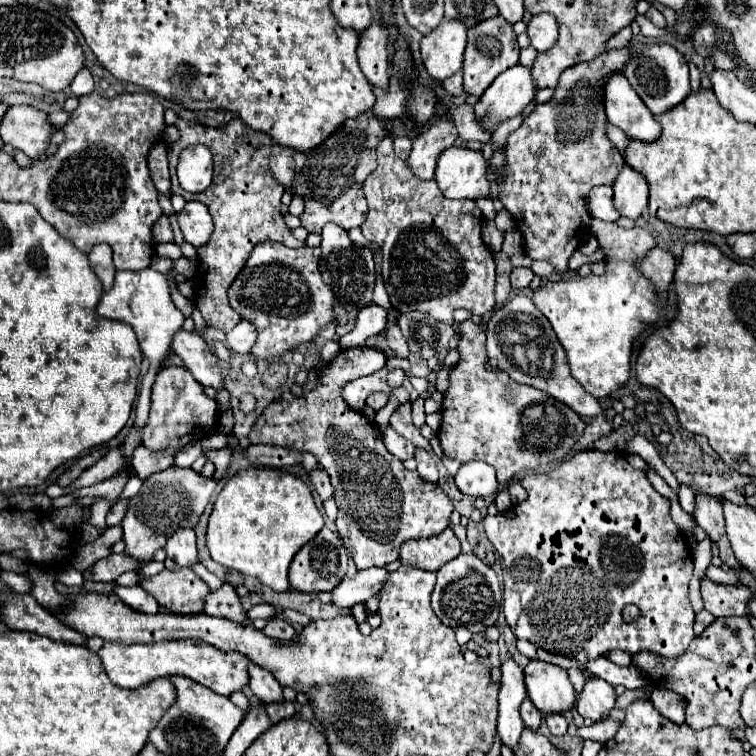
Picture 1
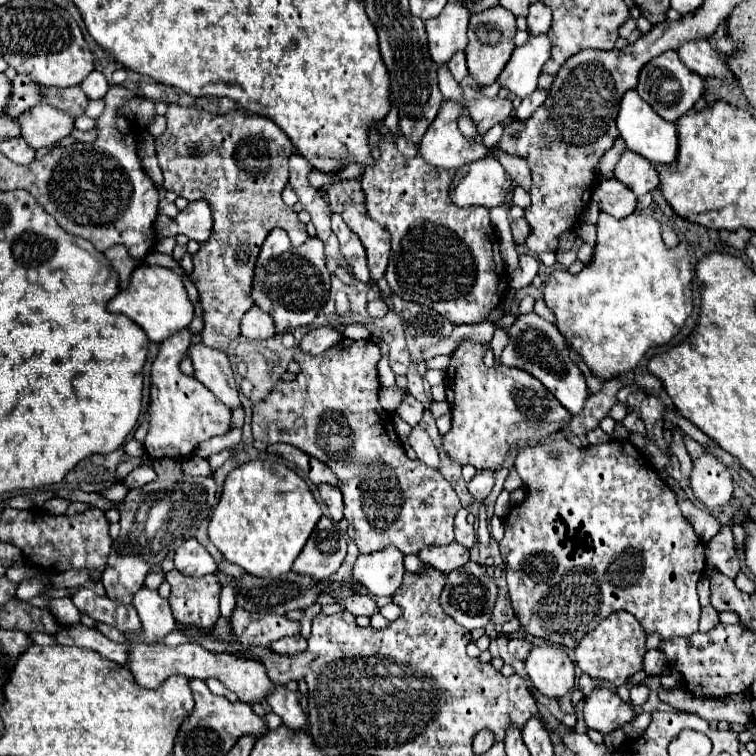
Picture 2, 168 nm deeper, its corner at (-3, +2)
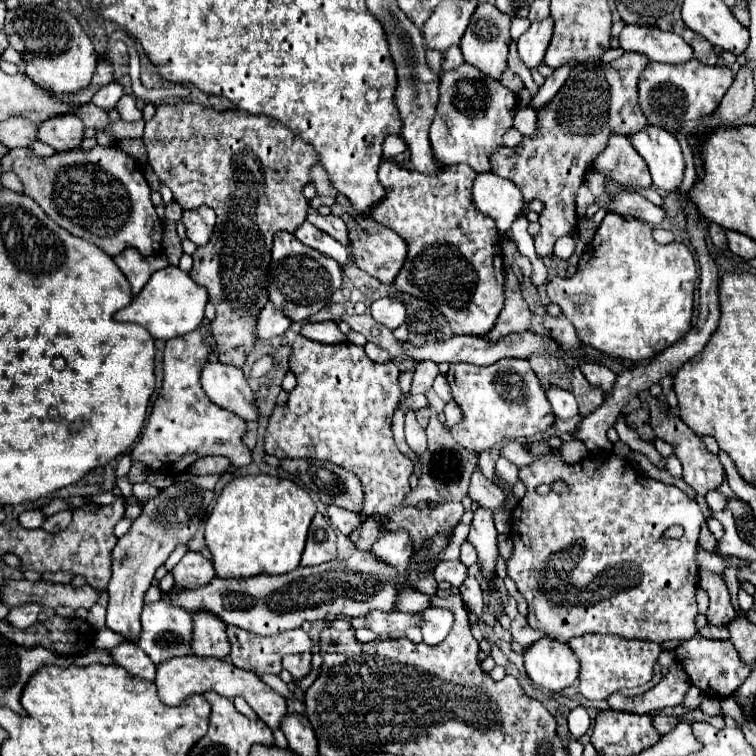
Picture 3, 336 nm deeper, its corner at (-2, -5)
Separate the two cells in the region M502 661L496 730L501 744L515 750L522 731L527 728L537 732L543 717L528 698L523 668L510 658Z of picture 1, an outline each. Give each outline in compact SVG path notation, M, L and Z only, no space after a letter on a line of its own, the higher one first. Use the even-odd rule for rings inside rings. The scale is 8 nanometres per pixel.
M510 658L502 661L500 669L503 675L498 693L496 730L501 744L515 750L521 740L522 731L526 729L520 717L520 708L528 694L523 668Z
M526 698L520 708L520 717L525 728L537 732L542 722L542 713L533 705L533 702Z

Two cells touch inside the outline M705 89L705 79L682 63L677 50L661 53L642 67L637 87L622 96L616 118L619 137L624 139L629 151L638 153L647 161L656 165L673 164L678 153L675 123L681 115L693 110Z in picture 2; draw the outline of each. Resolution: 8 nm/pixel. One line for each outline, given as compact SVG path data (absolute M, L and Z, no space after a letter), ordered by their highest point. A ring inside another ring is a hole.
M668 50L642 67L635 88L639 97L642 97L658 116L675 124L681 115L693 110L696 101L704 95L706 86L703 77L693 73L685 63L682 63L677 50Z
M636 88L628 90L622 96L619 112L616 118L619 137L622 137L626 143L627 149L638 153L647 161L653 164L673 164L677 160L678 136L676 124L663 120L658 113L651 109L646 101L639 97Z

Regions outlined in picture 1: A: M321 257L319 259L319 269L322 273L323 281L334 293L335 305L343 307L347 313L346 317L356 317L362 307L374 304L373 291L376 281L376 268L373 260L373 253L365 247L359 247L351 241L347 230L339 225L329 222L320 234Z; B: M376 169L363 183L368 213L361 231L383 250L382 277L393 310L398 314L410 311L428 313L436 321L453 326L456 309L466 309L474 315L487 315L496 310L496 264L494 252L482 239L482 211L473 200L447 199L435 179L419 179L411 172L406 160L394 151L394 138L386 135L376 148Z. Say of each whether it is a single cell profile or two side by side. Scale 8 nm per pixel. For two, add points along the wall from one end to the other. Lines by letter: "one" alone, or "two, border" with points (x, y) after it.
A: one
B: one

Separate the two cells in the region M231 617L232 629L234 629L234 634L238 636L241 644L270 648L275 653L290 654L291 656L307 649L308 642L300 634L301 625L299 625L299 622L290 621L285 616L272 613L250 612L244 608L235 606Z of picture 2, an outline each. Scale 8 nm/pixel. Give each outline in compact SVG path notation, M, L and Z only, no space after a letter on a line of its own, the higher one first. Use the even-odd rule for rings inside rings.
M235 606L231 617L235 636L246 646L269 648L271 641L301 632L299 622L278 614L250 612Z
M301 634L295 636L281 637L278 640L271 641L269 648L275 653L290 654L294 656L307 649L308 642Z

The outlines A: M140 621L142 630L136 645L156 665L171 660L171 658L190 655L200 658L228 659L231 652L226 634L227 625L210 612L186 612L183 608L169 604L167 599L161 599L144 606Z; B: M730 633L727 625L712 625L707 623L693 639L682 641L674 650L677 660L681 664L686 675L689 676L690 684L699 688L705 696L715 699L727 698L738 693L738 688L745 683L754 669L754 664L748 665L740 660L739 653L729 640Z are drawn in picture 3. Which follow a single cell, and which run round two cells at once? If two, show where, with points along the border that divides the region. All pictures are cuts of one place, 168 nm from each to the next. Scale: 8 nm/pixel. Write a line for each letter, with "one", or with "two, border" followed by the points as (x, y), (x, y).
A: two, border (192, 613), (190, 642), (192, 654)
B: two, border (698, 634), (714, 639), (728, 640)

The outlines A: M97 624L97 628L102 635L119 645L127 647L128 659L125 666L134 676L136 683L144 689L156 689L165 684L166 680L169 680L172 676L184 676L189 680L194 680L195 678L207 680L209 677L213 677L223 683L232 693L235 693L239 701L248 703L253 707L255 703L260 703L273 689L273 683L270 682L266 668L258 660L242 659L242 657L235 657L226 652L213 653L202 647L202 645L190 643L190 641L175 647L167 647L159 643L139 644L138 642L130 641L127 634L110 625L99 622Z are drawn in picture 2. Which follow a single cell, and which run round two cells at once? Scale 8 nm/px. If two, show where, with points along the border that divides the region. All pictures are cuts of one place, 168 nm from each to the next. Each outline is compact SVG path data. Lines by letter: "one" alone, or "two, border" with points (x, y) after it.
A: one

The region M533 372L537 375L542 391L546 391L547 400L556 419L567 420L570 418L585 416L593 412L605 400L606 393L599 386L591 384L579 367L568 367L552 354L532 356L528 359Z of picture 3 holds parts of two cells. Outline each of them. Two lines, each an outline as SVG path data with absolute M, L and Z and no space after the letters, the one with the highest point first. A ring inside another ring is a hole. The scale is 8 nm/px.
M552 354L532 356L528 360L537 375L542 391L558 385L561 389L571 392L578 402L580 417L593 412L605 400L605 391L591 384L579 367L565 366L562 360Z
M555 385L547 389L546 396L556 419L567 420L579 415L578 402L571 392Z

